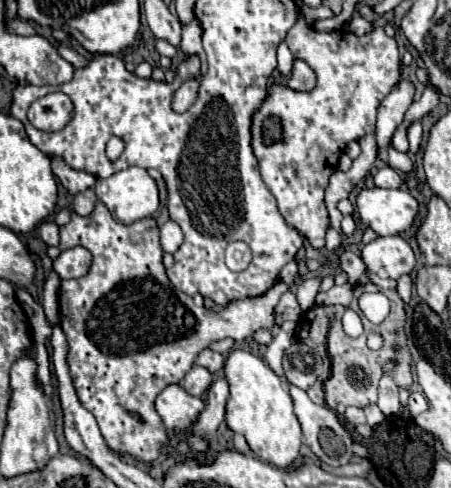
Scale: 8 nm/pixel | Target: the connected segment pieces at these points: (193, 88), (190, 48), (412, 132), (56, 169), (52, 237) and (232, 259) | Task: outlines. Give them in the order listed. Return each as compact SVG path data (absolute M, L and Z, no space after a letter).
M196 78L182 82L182 112L186 112L196 102L198 88L200 88L200 82Z
M192 18L192 22L182 24L182 42L180 50L184 54L198 54L202 60L200 74L204 76L208 72L208 62L206 62L206 52L202 48L202 26L198 24L198 18Z
M416 122L416 124L412 124L408 128L408 140L410 140L410 152L416 154L418 148L420 148L420 140L422 140L422 126L420 126L420 122Z
M52 156L50 160L52 160L52 172L54 172L54 176L58 176L58 180L62 182L62 186L64 186L70 194L78 194L78 192L94 186L96 178L94 178L92 174L70 168L70 166L68 166L62 158L58 158L58 156Z
M44 220L44 222L40 224L40 228L38 228L38 234L40 234L40 238L42 238L46 244L58 246L58 226L56 226L56 222Z
M230 242L226 248L226 262L232 270L242 270L248 266L250 248L244 242Z

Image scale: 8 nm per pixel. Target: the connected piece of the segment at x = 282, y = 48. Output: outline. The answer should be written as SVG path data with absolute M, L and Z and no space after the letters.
M282 42L282 44L278 46L276 58L278 58L278 72L280 72L282 76L288 76L290 70L292 70L292 60L294 60L294 56L292 56L292 52L288 50L286 42Z

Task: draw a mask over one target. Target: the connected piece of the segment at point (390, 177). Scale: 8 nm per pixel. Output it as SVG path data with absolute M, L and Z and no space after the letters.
M382 166L376 174L374 174L374 184L380 188L398 188L402 184L400 174L390 168L390 166Z

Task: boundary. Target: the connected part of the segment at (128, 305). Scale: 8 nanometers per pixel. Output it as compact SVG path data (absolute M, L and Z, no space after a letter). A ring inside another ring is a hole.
M98 200L90 216L78 216L72 212L68 224L60 228L60 248L82 246L92 254L92 266L86 276L62 280L60 286L60 324L68 336L68 366L78 392L80 402L88 412L94 414L104 442L110 450L118 454L136 456L136 460L152 462L160 454L160 446L168 440L166 428L154 410L154 398L174 382L180 382L184 374L192 368L200 350L208 348L214 340L232 338L242 342L258 330L274 328L274 308L280 296L290 290L284 282L276 282L272 290L258 298L242 298L230 302L226 308L214 312L212 320L206 320L206 308L198 308L188 294L172 286L172 306L170 306L170 280L162 264L162 248L158 240L158 226L152 218L138 220L134 224L122 224L112 218L108 208Z

